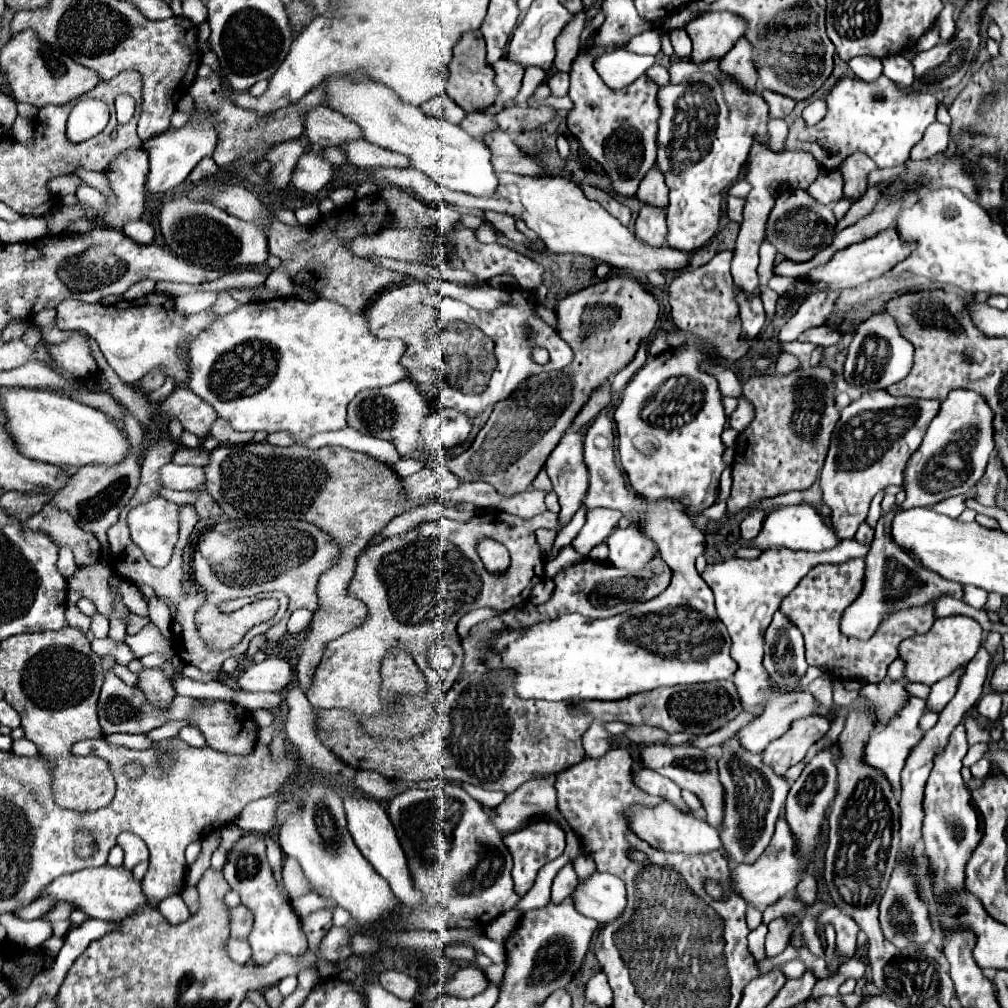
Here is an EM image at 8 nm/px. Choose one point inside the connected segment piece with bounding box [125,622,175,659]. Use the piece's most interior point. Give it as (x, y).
(150, 640)

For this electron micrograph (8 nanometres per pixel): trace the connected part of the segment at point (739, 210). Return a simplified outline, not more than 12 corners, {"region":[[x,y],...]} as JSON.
{"region":[[727,198],[725,208],[729,220],[741,224],[743,200]]}

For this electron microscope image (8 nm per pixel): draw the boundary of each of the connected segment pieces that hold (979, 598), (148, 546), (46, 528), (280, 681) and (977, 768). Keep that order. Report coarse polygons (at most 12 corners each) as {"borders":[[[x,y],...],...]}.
{"borders":[[[965,588],[963,602],[973,608],[983,608],[987,592],[981,588]],[[175,502],[129,512],[131,540],[157,568],[177,542]],[[43,506],[25,528],[71,548],[79,568],[101,558],[99,540],[67,512]],[[271,656],[245,670],[247,692],[281,692],[293,682],[293,666]],[[981,758],[971,766],[977,780],[987,778],[989,760]]]}

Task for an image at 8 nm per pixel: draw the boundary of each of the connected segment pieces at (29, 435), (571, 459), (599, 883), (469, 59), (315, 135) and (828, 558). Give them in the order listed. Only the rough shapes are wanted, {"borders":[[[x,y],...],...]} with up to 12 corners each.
{"borders":[[[9,388],[7,430],[49,464],[119,464],[107,414],[65,394]],[[567,432],[545,462],[565,526],[589,488],[583,432]],[[603,872],[575,888],[577,910],[599,924],[621,918],[623,880]],[[479,30],[465,32],[447,66],[447,94],[489,108],[499,88]],[[313,108],[305,136],[317,146],[363,140],[363,130],[331,108]],[[869,544],[823,552],[771,548],[711,564],[701,578],[739,664],[743,706],[775,688],[763,632],[815,564],[865,558]]]}

